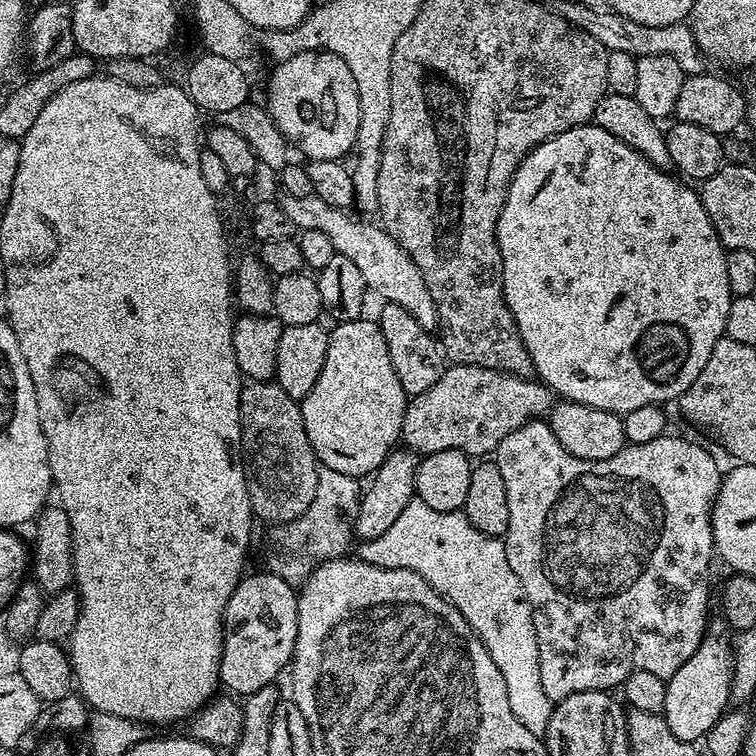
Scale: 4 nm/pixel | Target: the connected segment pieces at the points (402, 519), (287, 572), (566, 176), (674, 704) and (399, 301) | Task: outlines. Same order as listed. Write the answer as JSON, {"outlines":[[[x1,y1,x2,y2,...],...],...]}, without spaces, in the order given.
{"outlines":[[[413,498,412,508,406,506,408,512,402,510,404,516,398,514,396,528,386,530,378,538,367,541,363,545,364,552,362,558,371,564,377,564,383,568,405,568,414,570,438,594,442,594,451,604,470,622,470,626,476,632,476,636,486,646,490,658,494,658,494,666,502,670,502,678,506,682,506,694,510,694,510,710,530,730,530,734,543,737,546,726,550,720,554,702,546,698,542,690,542,674,538,666,538,638,534,630,534,618,532,617,532,607,522,590,522,582,518,582,518,574,510,570,510,562,506,562,506,550,501,537,487,536,482,534,471,524,463,511,443,512,442,515,436,516,436,510,428,512,430,506,418,498]],[[317,467,318,490,314,490,314,502,302,514,299,520,292,520,288,524,273,527,272,540,285,552,285,556,276,556,269,564,267,571,275,572,288,584,293,586,303,585,304,581,312,575,314,562,323,562,333,555,332,536,352,536,353,525,344,517,344,512,355,513,358,507,358,497,362,488,357,477,338,474,338,470]],[[589,122,574,126,538,145,518,165,508,183,506,202,496,223,496,245,502,254,500,281,504,287,504,304,510,310,518,334,530,354,535,375,557,397,617,414,633,412,651,404,667,405,667,400,675,401,683,392,690,390,694,378,702,374,702,366,706,366,714,346,725,339,726,313,733,298,730,278,726,278,726,249,706,214,699,191,683,179,668,175,672,174,655,168,642,158,642,154,638,154,638,150,618,142,614,134,606,134,606,130]],[[713,619,698,650,694,650,694,654,690,654,690,658,678,666,673,676,667,677,666,702,662,715,666,726,670,726,670,734,687,744,703,741,721,716,729,711,728,700,733,699,734,648,727,634,724,620]],[[315,194,306,198,294,198,281,195,278,203,282,214,292,223,293,229,305,232,306,230,322,230,326,238,330,238,330,246,341,256,350,258,358,270,362,270,362,278,368,283,373,293,381,296,381,301,402,306,402,310,410,310,414,318,418,318,418,326,432,330,437,327,436,307,434,298,430,298,430,290,426,290,426,282,422,278,422,272,406,250,390,238,390,234,384,231,379,223,367,224,359,215,348,217,349,213,343,208,335,208]]]}

